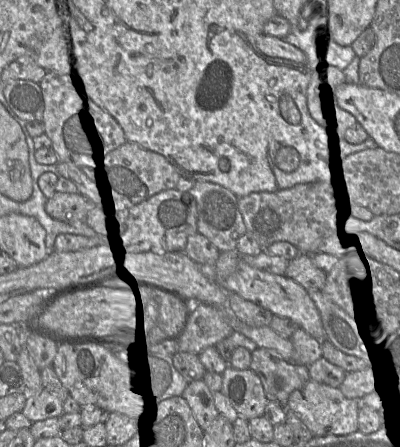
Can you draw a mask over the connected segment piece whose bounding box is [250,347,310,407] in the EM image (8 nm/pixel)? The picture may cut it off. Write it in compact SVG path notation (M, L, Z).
M266 348L251 354L250 369L260 378L268 401L286 406L289 395L310 380L308 367L288 361Z

